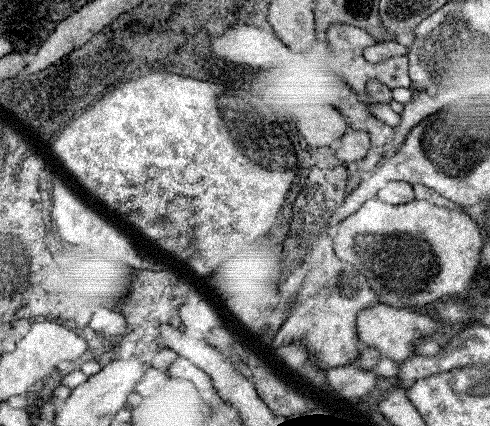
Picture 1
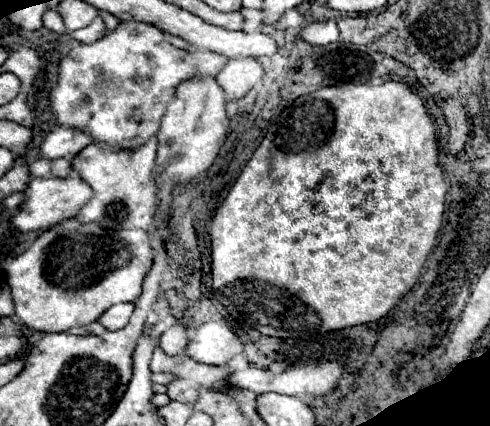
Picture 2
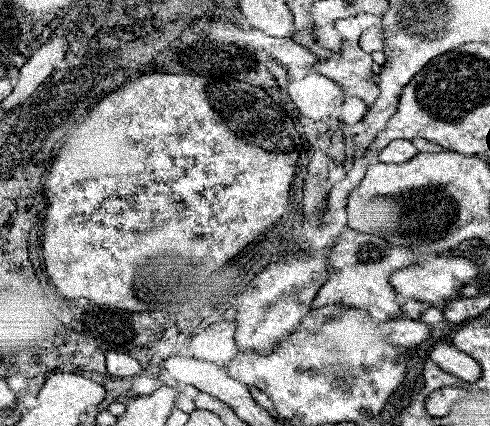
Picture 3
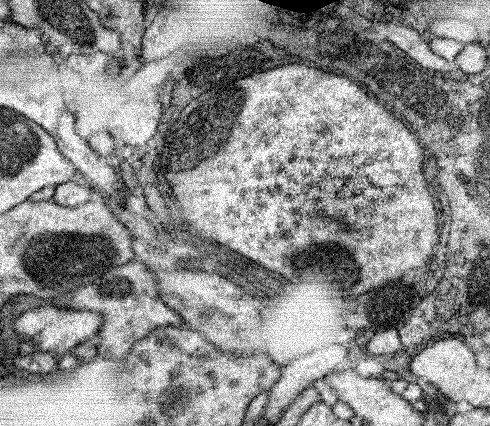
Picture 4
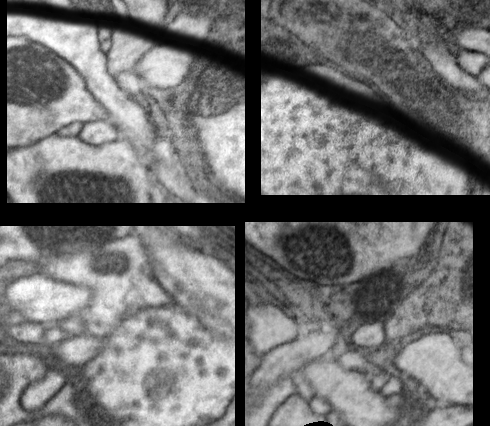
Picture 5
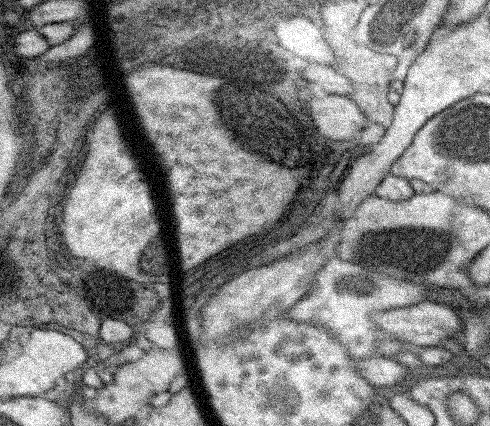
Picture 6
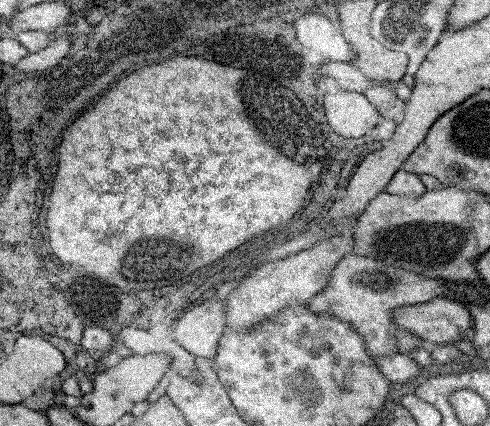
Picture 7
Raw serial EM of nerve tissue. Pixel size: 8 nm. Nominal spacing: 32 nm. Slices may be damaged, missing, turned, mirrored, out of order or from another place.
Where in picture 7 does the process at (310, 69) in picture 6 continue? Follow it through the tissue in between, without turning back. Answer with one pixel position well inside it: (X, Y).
(347, 77)

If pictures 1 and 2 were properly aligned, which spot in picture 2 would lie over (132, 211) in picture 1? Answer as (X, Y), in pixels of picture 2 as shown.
(342, 187)

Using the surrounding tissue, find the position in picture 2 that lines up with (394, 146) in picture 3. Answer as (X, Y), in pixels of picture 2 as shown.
(121, 320)

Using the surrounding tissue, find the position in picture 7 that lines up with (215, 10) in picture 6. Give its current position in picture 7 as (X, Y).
(235, 3)

